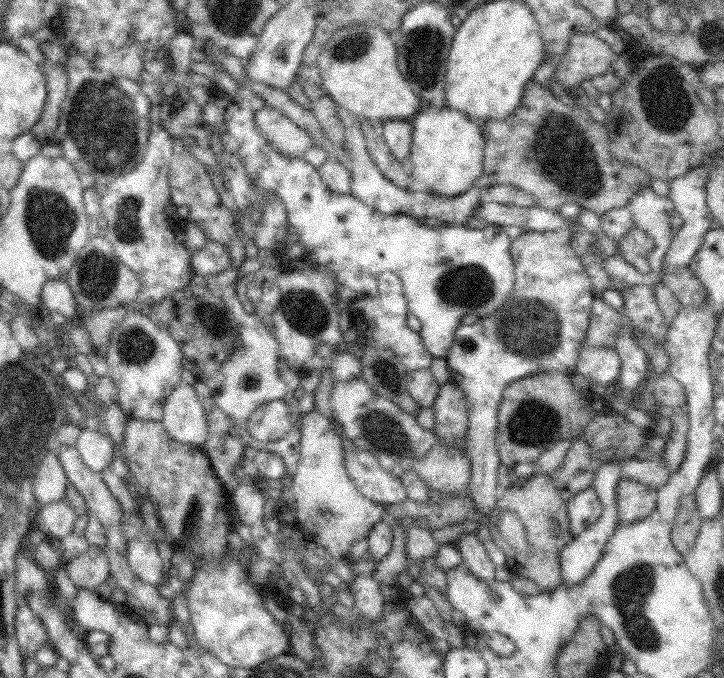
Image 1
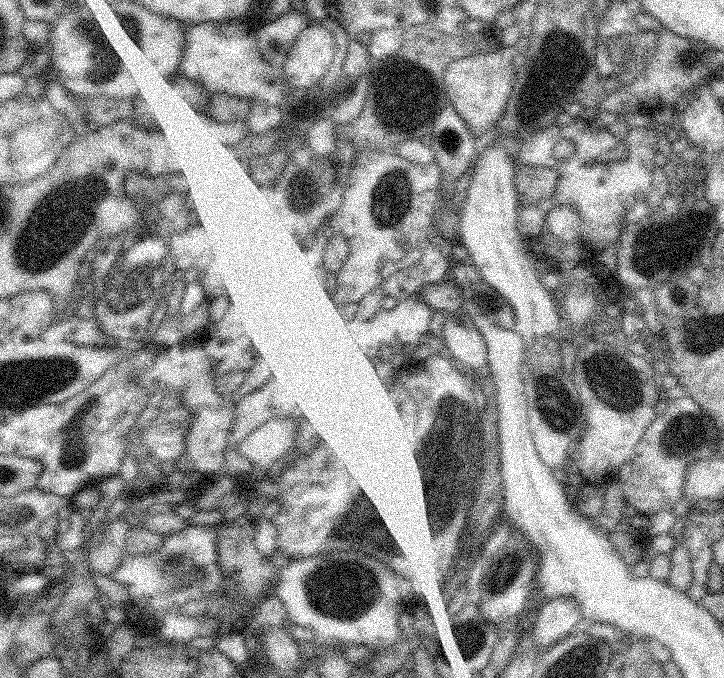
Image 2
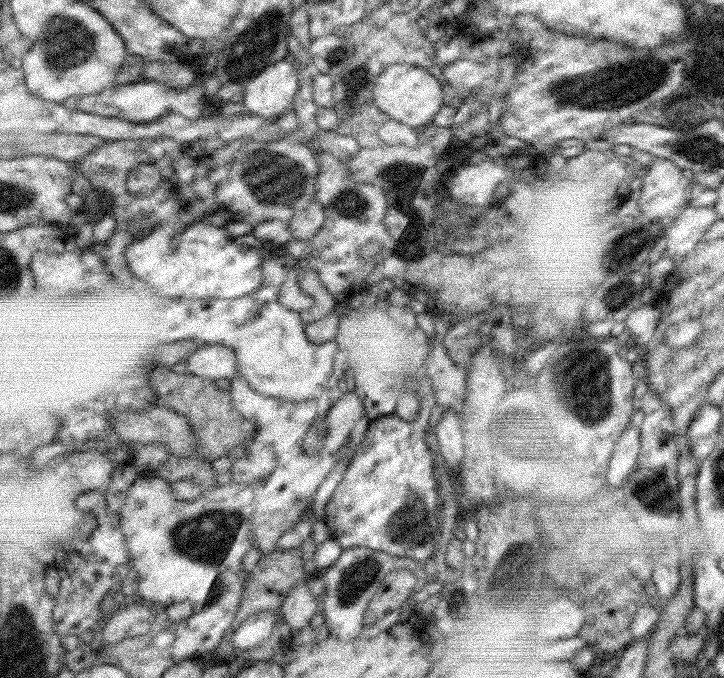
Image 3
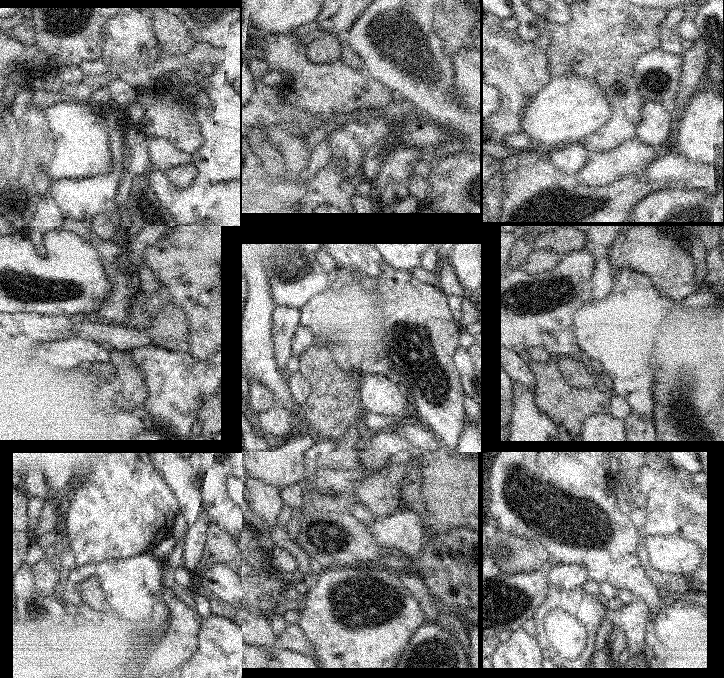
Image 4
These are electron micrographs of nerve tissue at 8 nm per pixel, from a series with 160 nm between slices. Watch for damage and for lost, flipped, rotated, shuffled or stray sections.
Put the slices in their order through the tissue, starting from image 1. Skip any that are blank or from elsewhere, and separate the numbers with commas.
1, 4, 3, 2

